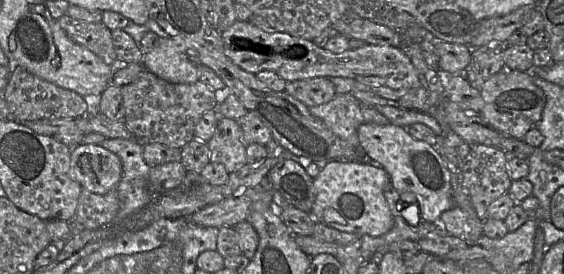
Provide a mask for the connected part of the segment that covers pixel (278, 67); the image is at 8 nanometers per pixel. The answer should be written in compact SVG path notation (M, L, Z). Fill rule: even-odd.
M239 20L222 31L221 36L225 54L234 64L253 74L260 71L273 71L287 82L314 77L345 77L357 82L392 89L421 86L415 66L399 47L365 45L341 53L333 53L312 41L295 38L281 32L268 33L248 21Z

